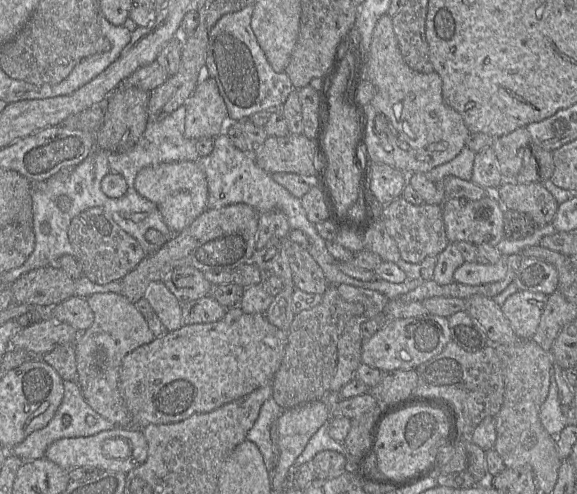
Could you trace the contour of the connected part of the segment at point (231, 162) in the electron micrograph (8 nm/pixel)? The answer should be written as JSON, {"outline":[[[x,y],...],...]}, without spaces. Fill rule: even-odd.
{"outline":[[[222,133],[214,138],[214,148],[211,154],[199,157],[196,161],[197,165],[205,173],[208,184],[208,200],[206,210],[219,209],[233,204],[247,204],[253,207],[258,213],[269,211],[282,212],[288,221],[290,229],[302,231],[308,238],[309,246],[307,251],[322,269],[328,285],[348,284],[356,287],[367,288],[378,291],[385,295],[388,299],[396,299],[401,295],[414,290],[420,285],[422,278],[419,280],[409,280],[402,283],[391,283],[382,279],[375,279],[370,282],[363,282],[351,278],[341,272],[335,259],[328,253],[326,249],[326,241],[321,238],[315,228],[306,216],[302,207],[301,199],[293,196],[287,189],[278,184],[271,174],[259,168],[253,156],[237,149],[229,139],[226,133]]]}

